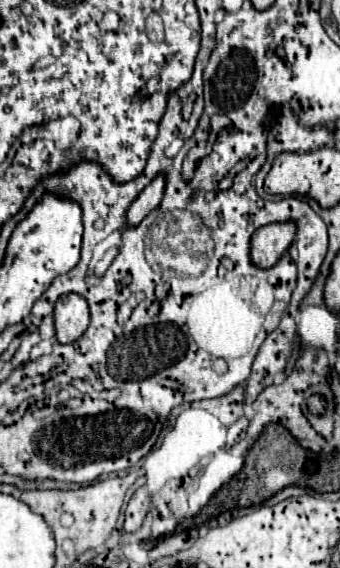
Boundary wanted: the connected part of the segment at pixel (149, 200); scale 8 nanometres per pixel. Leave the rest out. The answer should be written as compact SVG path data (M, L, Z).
M161 175L155 177L155 179L145 187L145 191L133 201L133 205L131 205L129 211L127 211L127 221L129 221L129 225L139 225L139 221L159 205L159 201L163 199L163 185L165 185L163 177L161 177Z

